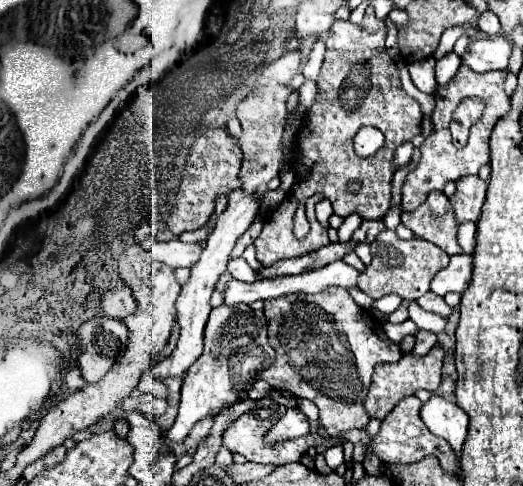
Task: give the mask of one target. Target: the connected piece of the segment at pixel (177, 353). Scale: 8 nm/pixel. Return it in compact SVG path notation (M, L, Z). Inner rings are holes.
M234 190L230 192L228 196L228 206L226 210L218 216L218 222L216 222L216 228L214 232L208 236L208 246L204 248L200 260L190 268L190 278L186 280L186 284L182 286L180 290L180 296L176 300L176 322L180 326L180 338L178 338L178 346L176 350L160 360L154 368L152 368L152 374L156 378L166 378L166 376L182 376L184 372L194 364L194 360L202 354L202 338L204 338L204 326L206 326L206 320L208 320L208 314L212 310L210 306L210 296L212 296L212 290L220 278L220 274L226 270L226 262L230 258L230 252L236 244L236 240L246 232L246 228L250 226L250 222L254 220L254 216L258 214L258 208L260 208L260 200L252 198L252 196L246 196L244 192L240 190Z

